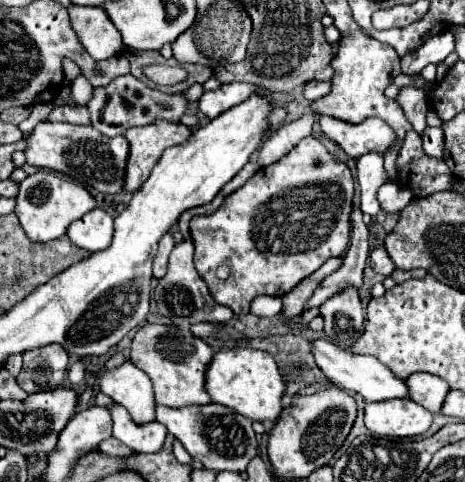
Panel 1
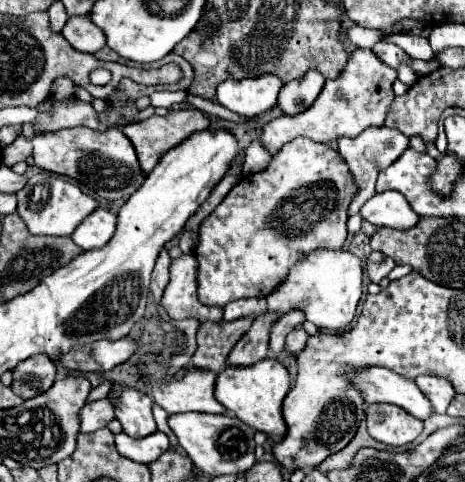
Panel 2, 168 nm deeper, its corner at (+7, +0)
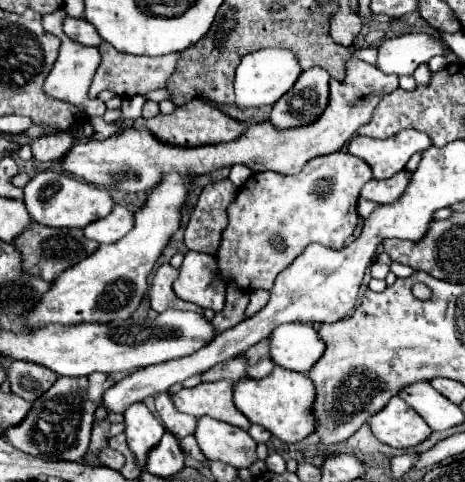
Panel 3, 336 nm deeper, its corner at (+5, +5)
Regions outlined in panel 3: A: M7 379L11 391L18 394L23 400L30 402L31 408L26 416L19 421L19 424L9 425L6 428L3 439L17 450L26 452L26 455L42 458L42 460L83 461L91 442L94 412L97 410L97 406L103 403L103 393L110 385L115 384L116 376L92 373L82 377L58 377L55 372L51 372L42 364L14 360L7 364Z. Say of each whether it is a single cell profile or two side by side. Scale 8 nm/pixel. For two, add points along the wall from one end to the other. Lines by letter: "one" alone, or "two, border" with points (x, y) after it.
A: two, border (58, 377), (48, 389), (31, 403)

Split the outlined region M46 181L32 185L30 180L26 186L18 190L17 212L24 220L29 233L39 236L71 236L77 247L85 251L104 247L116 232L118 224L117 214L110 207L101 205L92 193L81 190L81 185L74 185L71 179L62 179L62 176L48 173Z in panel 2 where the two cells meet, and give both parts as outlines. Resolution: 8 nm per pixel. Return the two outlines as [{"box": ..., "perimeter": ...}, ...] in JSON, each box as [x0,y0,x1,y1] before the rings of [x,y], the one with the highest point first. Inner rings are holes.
[{"box":[17,173,101,236],"perimeter":[[[48,173],[46,181],[40,181],[32,185],[34,181],[30,180],[26,186],[18,190],[17,193],[17,212],[20,218],[24,220],[29,233],[39,236],[71,236],[71,233],[77,229],[81,221],[88,217],[93,211],[101,205],[100,201],[92,193],[81,190],[81,185],[74,185],[71,179],[62,179],[62,176]]]},{"box":[71,205,117,251],"perimeter":[[[99,205],[93,213],[84,218],[80,225],[71,233],[77,247],[85,251],[104,247],[116,232],[117,214],[110,207]]]}]

